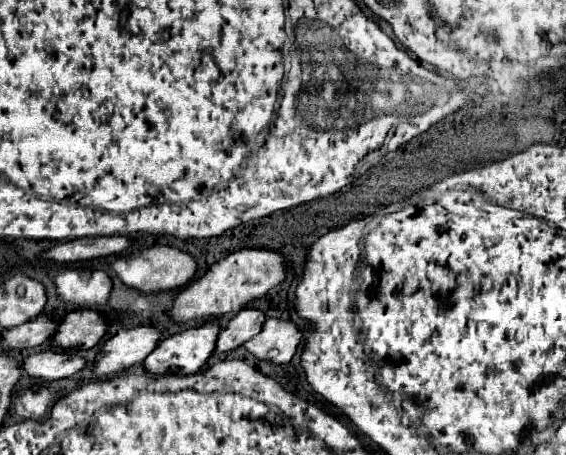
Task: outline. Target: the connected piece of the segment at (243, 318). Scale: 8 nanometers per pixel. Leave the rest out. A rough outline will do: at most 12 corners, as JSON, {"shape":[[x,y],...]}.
{"shape":[[242,309],[222,329],[216,353],[244,345],[266,313]]}

